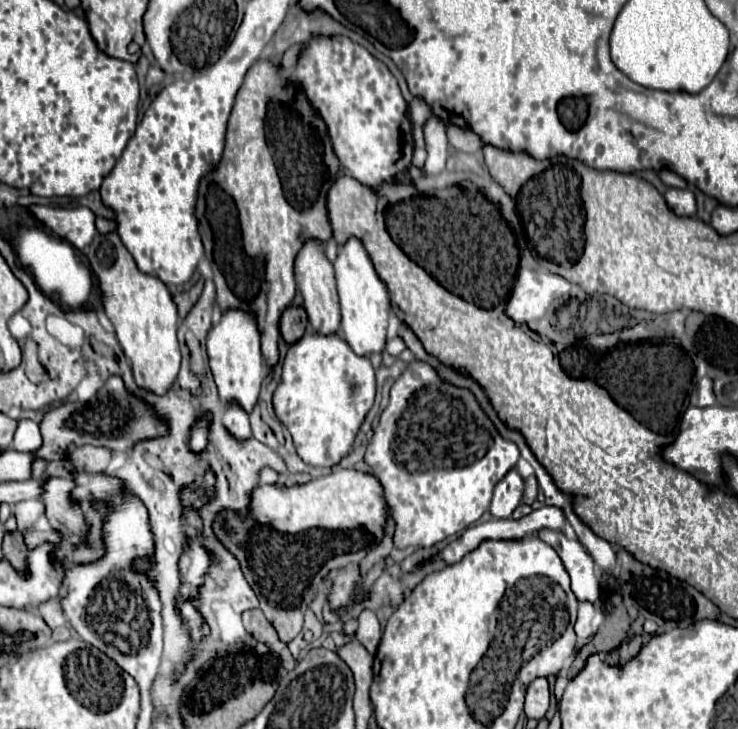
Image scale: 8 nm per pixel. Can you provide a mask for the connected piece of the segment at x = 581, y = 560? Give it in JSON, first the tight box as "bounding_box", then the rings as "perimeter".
{"bounding_box":[537,528,601,604],"perimeter":[[[541,528],[537,536],[551,544],[553,550],[559,554],[565,570],[571,576],[571,588],[577,596],[579,602],[589,600],[599,604],[601,600],[601,586],[599,586],[599,574],[595,570],[593,558],[583,550],[579,540],[569,540],[563,532],[559,530],[549,530]]]}

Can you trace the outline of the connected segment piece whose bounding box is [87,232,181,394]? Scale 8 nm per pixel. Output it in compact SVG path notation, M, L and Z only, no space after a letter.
M117 232L97 234L89 244L87 260L99 280L105 314L115 326L125 356L133 364L135 382L155 394L165 392L165 388L173 386L181 364L177 344L177 304L173 302L169 288L159 278L139 272Z

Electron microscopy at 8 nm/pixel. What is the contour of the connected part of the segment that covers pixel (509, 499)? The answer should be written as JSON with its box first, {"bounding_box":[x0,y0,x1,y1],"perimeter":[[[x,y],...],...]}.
{"bounding_box":[489,468,523,518],"perimeter":[[[511,468],[503,476],[503,480],[497,482],[489,512],[497,518],[509,518],[513,510],[519,506],[521,496],[523,496],[523,478],[519,476],[517,468]]]}

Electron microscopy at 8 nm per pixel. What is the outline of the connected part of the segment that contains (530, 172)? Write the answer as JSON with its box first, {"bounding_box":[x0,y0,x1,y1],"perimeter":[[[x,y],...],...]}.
{"bounding_box":[481,144,545,198],"perimeter":[[[483,144],[481,148],[483,158],[485,158],[485,166],[491,174],[491,178],[503,186],[503,190],[515,198],[515,190],[519,190],[527,180],[531,180],[533,176],[537,176],[539,172],[545,170],[545,162],[533,160],[531,156],[519,152],[505,152],[505,150],[497,150],[489,144]]]}

